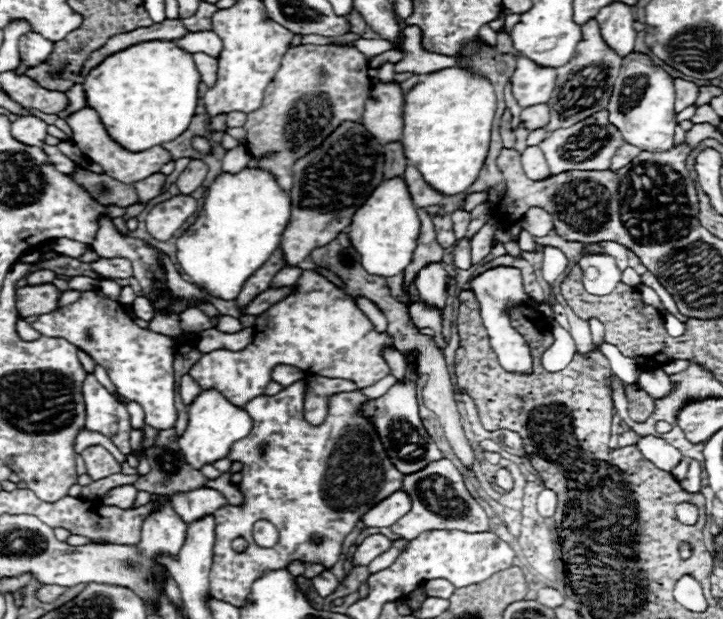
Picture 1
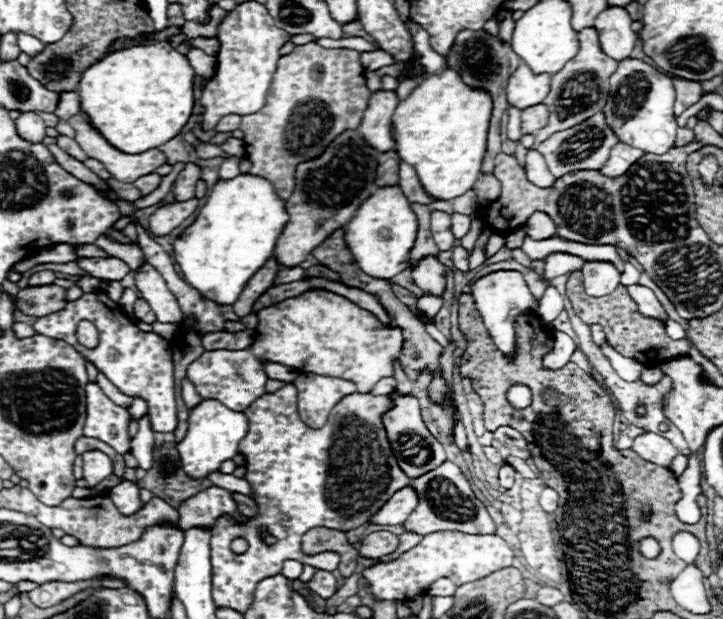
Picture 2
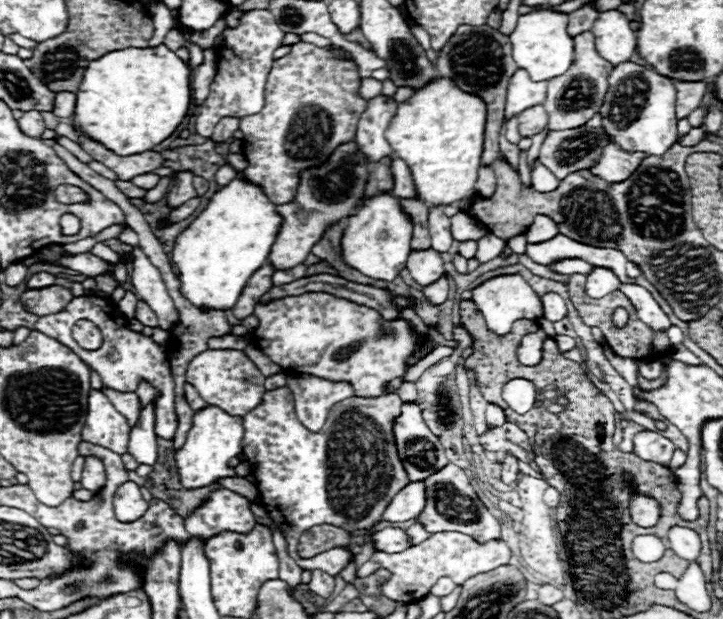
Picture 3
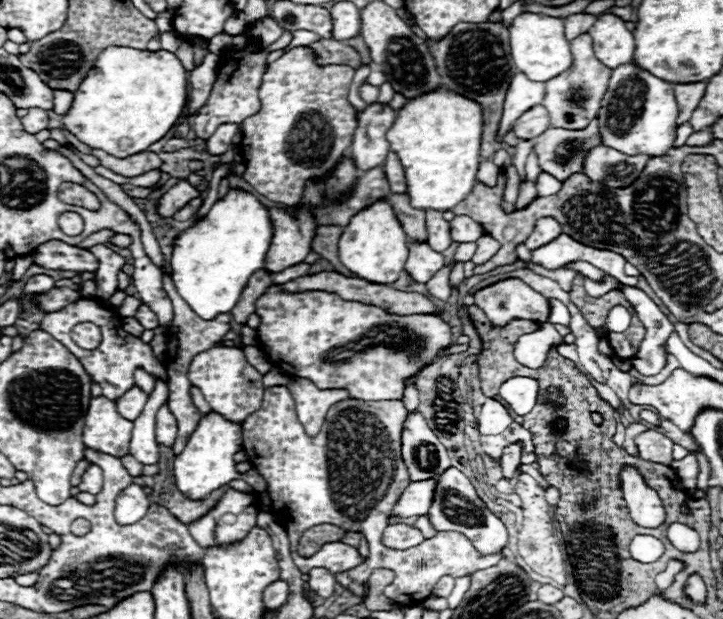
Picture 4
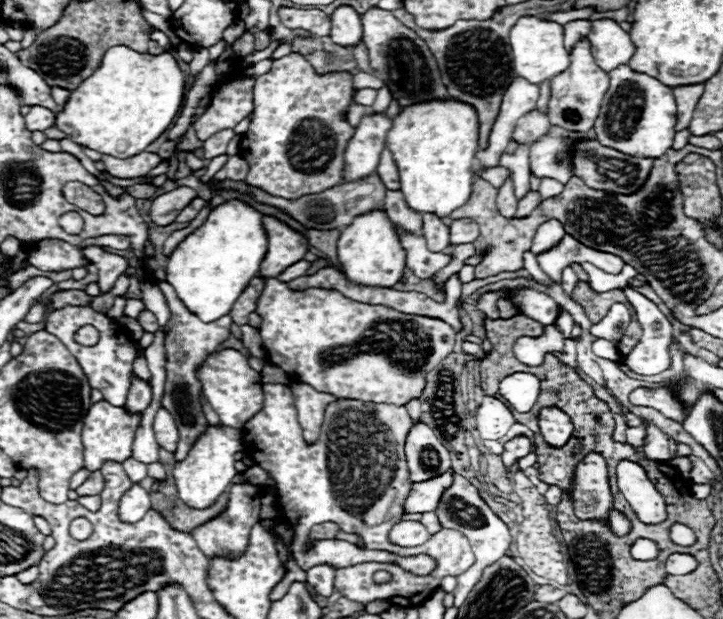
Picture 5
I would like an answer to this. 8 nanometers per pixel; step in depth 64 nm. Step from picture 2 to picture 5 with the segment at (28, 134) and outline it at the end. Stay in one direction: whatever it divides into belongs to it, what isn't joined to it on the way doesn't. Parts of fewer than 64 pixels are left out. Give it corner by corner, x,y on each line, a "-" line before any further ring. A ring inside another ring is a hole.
32,106
30,112
24,116
24,122
26,122
26,128
36,132
36,130
46,130
50,126
54,126
54,118
56,114
48,108
42,108
42,106

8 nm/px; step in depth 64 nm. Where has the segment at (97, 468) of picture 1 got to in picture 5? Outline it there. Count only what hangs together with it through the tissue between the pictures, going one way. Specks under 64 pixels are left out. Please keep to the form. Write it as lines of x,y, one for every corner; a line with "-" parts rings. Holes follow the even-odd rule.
96,470
96,472
90,472
88,480
80,488
76,488
76,492
78,496
92,496
92,494
100,494
102,488
104,488
104,478
100,470

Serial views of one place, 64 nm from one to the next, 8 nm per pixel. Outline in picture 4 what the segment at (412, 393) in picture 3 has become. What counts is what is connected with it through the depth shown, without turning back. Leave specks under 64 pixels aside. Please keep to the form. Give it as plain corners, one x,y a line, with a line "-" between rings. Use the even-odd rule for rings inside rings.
414,386
404,388
404,398
402,398
402,402
404,402
404,406
406,406
410,412
416,410
418,404
420,404
420,400
418,400
418,390
416,390

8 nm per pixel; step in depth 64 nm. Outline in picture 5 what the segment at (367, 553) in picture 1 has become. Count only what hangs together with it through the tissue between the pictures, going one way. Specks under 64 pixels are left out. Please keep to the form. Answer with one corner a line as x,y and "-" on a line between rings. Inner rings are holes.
398,522
390,530
390,542
410,548
410,546
420,546
430,538
428,530
418,524
418,522

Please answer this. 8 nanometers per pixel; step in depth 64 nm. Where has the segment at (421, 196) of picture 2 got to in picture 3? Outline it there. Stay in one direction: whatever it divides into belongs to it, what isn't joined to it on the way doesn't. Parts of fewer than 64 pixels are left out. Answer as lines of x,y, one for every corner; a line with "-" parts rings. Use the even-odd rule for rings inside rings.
392,156
394,162
392,162
392,172
396,176
396,188
392,190
394,196
400,196
400,198
418,198
416,196
416,186
414,186
414,180
412,180
412,172
408,168
408,164
396,156

